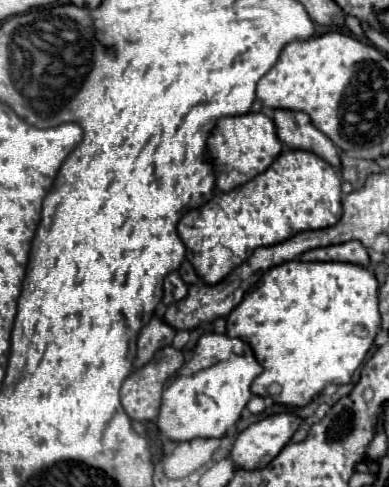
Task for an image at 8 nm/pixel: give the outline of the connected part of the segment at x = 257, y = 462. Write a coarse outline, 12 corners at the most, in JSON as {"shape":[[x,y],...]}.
{"shape":[[267,416],[245,428],[231,450],[241,468],[265,468],[303,418]]}

